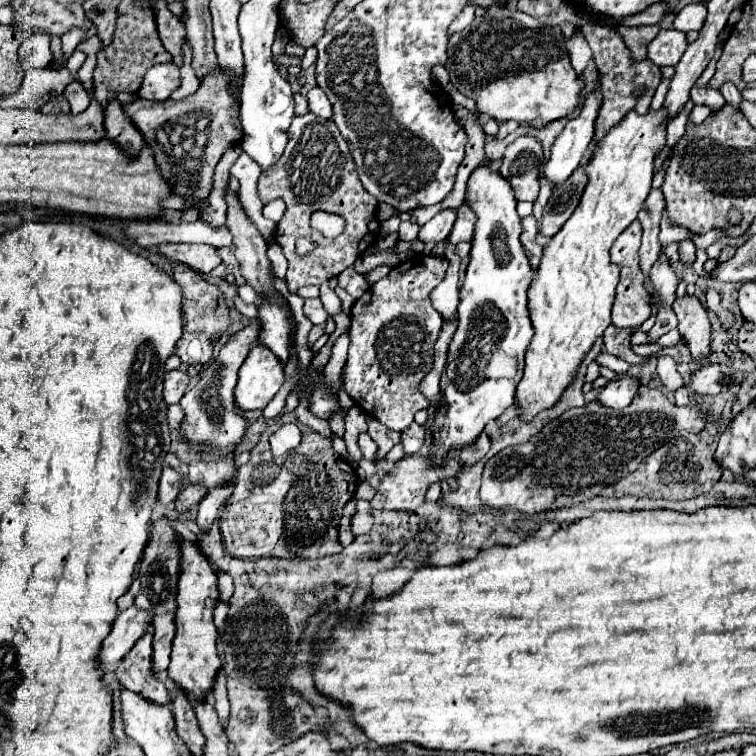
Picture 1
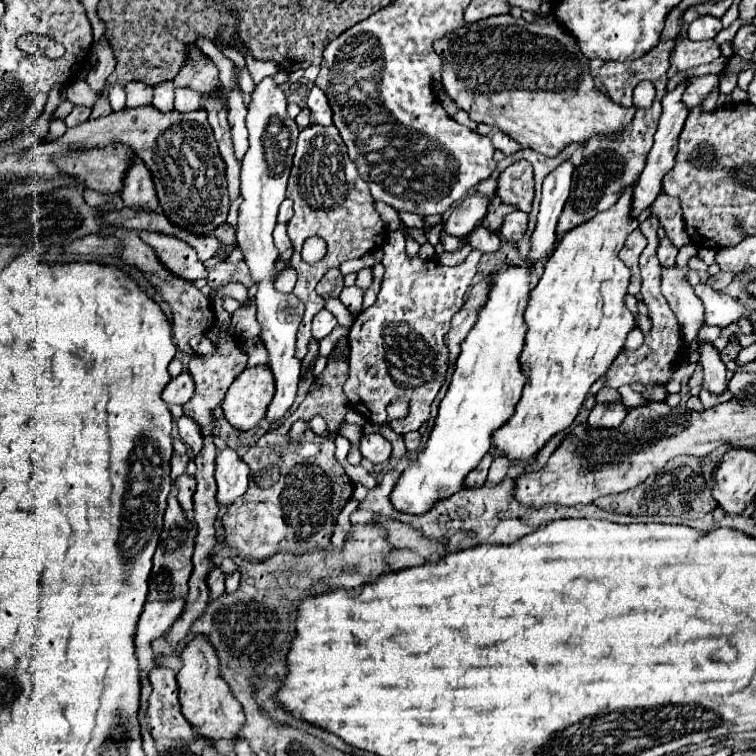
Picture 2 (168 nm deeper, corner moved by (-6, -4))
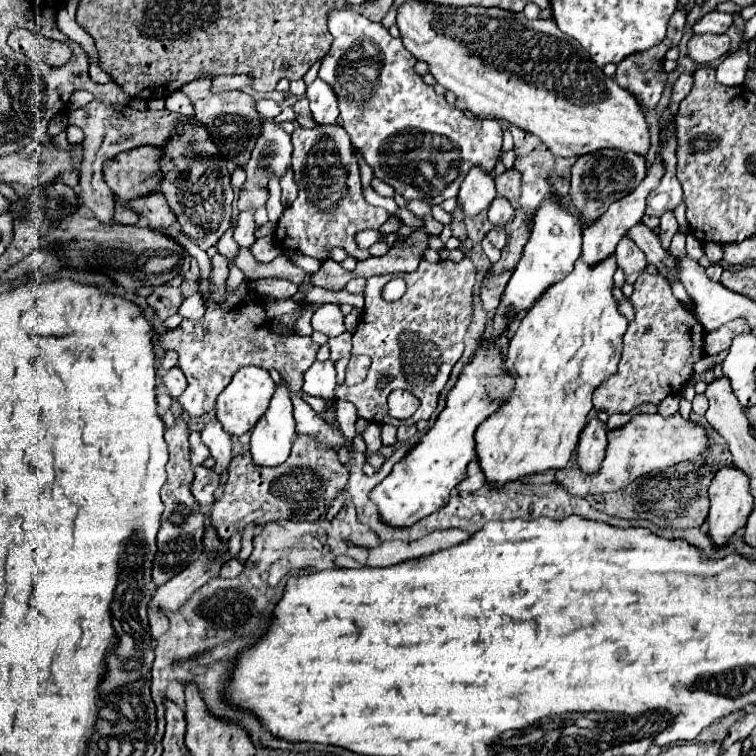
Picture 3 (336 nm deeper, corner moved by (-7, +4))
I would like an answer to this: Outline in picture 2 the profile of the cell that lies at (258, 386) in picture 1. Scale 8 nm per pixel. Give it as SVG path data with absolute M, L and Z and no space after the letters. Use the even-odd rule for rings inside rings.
M246 368L226 392L222 414L238 432L254 428L264 416L274 396L274 378L270 368Z

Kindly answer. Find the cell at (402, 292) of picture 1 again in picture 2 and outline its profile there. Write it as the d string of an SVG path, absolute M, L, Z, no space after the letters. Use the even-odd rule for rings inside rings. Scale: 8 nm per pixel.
M400 230L388 232L382 250L384 250L382 264L384 264L386 272L384 272L382 288L378 292L378 300L370 308L362 310L354 318L354 324L350 326L350 334L348 334L350 378L344 384L344 392L348 396L350 406L356 412L360 412L368 422L388 424L394 432L406 434L406 432L418 430L424 422L428 422L430 406L446 380L450 362L448 362L448 350L446 350L444 336L448 334L452 316L462 308L464 294L476 274L476 264L478 264L482 252L472 250L468 254L468 258L458 266L442 266L436 258L432 258L432 260L420 260L418 256L410 258L404 250L404 236ZM396 396L410 398L410 414L404 420L388 420L388 416L386 416L386 406Z

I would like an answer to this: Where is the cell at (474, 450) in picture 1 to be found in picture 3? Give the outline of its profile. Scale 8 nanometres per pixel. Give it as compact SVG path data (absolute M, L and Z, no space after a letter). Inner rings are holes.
M473 460L469 466L467 466L467 476L457 484L457 490L459 492L477 492L481 486L485 484L485 476L483 476L483 470L479 468L479 462Z

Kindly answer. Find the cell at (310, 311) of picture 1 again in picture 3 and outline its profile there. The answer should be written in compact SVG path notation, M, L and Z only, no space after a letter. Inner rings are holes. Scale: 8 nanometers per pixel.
M321 304L311 318L311 326L313 330L323 332L327 336L339 336L341 332L345 332L343 314L339 310L339 304Z

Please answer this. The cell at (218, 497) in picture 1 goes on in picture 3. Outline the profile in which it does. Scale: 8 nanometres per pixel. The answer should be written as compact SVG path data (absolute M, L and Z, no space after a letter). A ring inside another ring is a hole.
M209 420L201 432L201 440L205 442L205 446L209 448L211 456L215 458L215 474L223 476L229 474L229 466L231 466L231 436L223 430L223 426L217 420Z

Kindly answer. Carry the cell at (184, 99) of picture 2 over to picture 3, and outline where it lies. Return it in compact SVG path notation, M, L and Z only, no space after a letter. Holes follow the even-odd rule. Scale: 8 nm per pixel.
M179 90L173 92L167 98L167 110L177 112L177 114L183 114L183 116L193 116L193 106L191 106L189 98L183 92L179 92Z

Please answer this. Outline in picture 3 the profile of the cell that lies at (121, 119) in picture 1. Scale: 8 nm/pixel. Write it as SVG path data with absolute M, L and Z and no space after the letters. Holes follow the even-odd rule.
M149 192L141 198L131 200L129 204L153 228L167 228L175 224L175 214L167 206L167 200L161 192Z

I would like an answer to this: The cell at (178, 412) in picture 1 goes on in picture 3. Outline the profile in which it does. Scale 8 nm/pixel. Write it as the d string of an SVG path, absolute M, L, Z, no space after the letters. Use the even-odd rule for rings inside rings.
M191 432L191 464L197 466L197 464L201 464L205 458L209 458L209 450L207 450L207 446L201 442L201 434L199 434L199 432Z

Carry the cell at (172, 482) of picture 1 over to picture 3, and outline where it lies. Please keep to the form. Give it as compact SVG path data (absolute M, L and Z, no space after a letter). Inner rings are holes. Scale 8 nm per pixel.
M195 466L193 472L195 472L195 478L191 484L191 494L195 496L199 506L213 504L213 492L219 486L219 476L213 470L207 470L203 466Z

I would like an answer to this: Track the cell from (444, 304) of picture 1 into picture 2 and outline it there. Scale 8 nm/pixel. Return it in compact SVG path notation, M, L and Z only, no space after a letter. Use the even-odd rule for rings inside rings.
M440 230L440 244L444 246L444 250L446 250L446 252L454 252L454 250L458 250L458 248L462 246L460 238L450 236L450 234L444 234L442 230Z

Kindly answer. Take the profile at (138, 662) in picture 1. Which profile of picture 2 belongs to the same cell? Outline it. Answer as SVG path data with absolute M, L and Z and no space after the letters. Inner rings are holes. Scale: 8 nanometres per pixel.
M156 666L150 670L150 684L152 696L146 718L158 752L166 754L166 750L178 750L178 746L190 746L194 742L194 732L186 718L182 718L174 672Z

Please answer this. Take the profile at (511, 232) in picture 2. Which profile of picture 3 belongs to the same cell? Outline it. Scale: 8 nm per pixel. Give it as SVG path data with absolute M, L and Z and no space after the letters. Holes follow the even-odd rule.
M497 196L491 206L489 206L489 220L495 226L507 226L507 222L511 222L511 218L515 218L515 208L511 206L511 202L507 202L507 198Z

